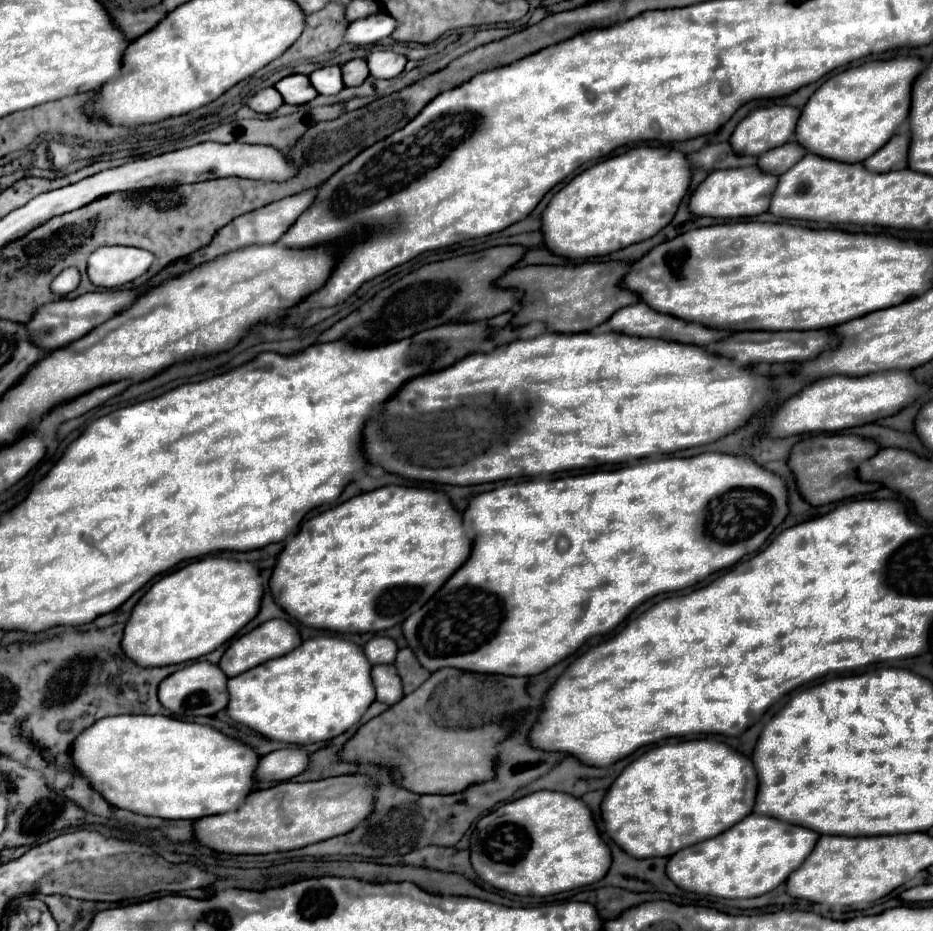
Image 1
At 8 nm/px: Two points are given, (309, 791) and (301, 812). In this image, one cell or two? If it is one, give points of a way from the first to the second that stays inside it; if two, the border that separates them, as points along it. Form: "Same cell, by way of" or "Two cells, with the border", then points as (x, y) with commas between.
Same cell, by way of (301, 800)

